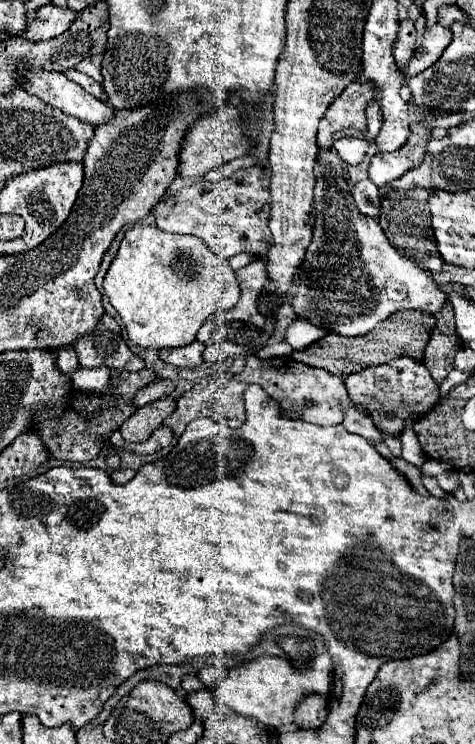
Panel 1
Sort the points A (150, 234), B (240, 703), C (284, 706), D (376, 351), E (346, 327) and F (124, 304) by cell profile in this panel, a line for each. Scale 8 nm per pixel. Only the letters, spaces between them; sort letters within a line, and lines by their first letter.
A F
B C
D
E

